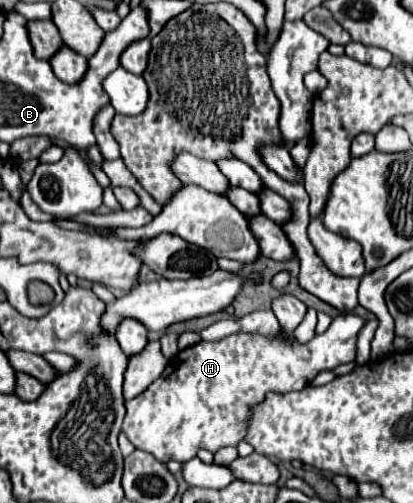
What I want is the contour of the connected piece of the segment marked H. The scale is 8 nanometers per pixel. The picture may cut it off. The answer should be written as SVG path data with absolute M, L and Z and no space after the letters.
M340 313L338 317L334 317L330 327L322 335L314 335L314 339L304 345L292 339L282 341L282 339L262 337L256 333L254 335L234 333L216 343L200 341L198 345L188 347L186 351L174 355L168 361L164 373L144 393L126 401L126 417L122 423L122 431L136 449L154 455L160 463L166 463L170 459L184 463L188 459L194 459L198 449L208 449L214 453L220 447L238 445L244 439L244 423L248 419L248 409L254 403L260 403L266 391L278 391L278 393L300 391L320 371L334 369L336 365L354 361L356 339L364 325L366 321L356 313Z

